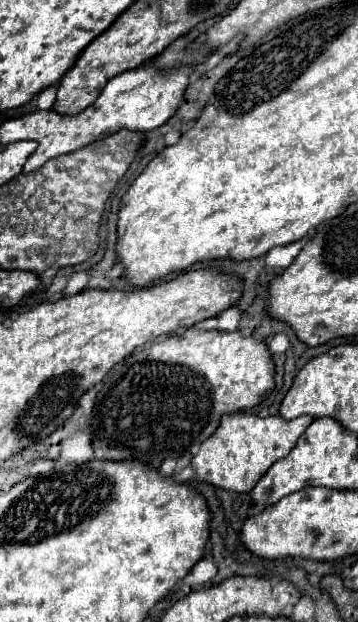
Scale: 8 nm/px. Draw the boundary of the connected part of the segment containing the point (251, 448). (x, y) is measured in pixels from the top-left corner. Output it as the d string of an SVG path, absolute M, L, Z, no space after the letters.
M234 413L222 417L220 427L200 445L200 451L192 457L194 477L200 483L210 483L218 489L232 493L250 493L258 479L268 471L272 463L286 457L296 445L298 437L312 423L312 417L298 417L294 421L284 421L278 415L256 417L248 413Z

